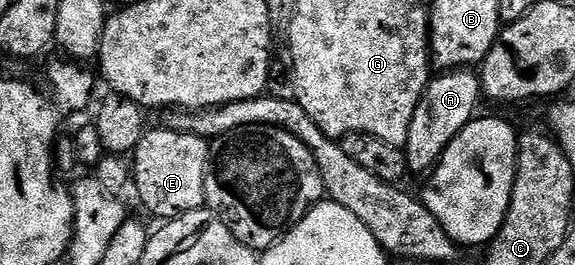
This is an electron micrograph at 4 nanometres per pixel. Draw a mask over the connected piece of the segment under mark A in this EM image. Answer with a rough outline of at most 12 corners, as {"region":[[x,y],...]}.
{"region":[[445,70],[421,95],[403,151],[432,173],[478,115],[476,71]]}

